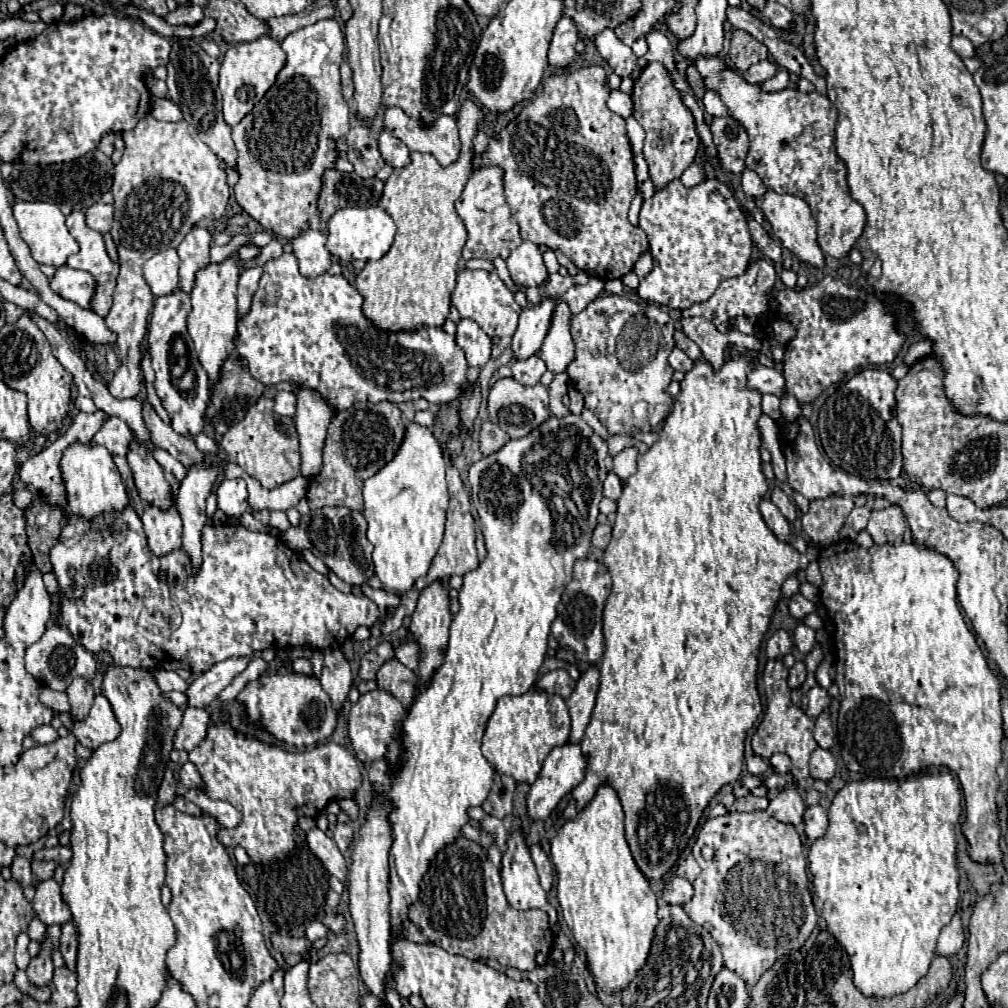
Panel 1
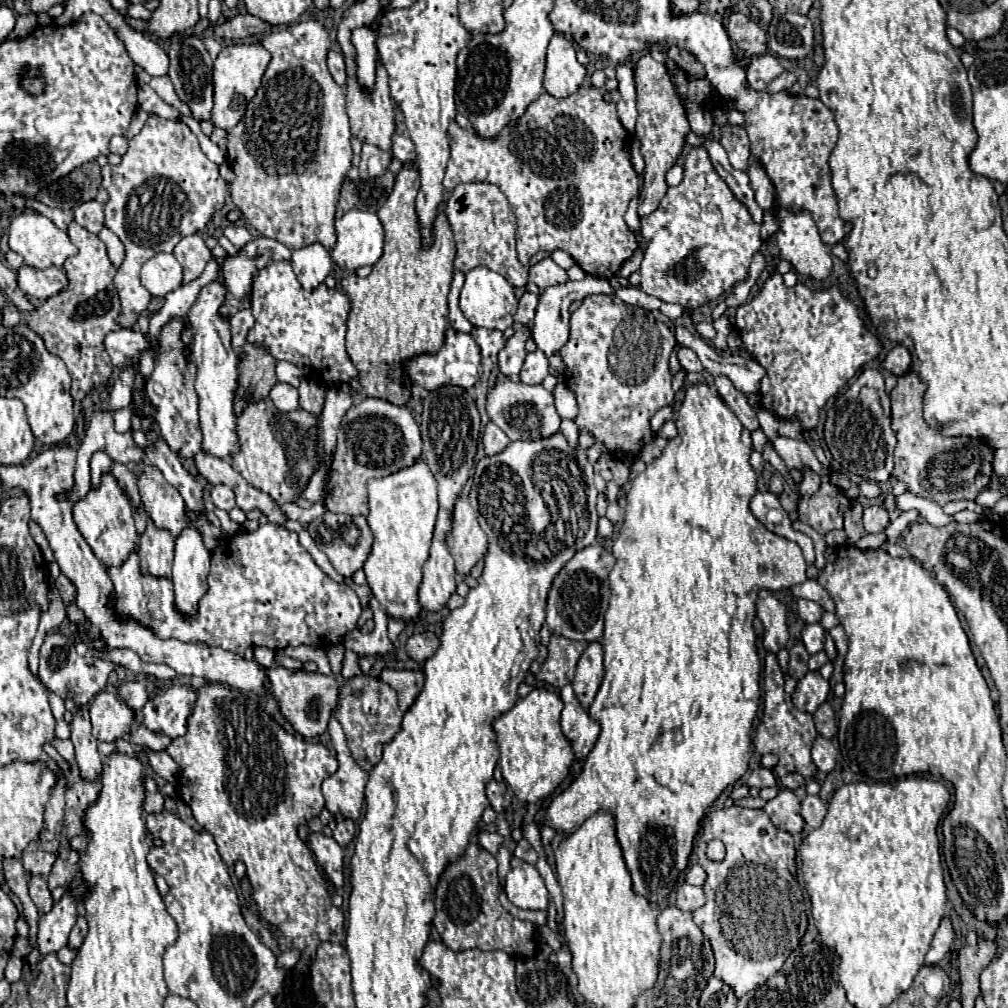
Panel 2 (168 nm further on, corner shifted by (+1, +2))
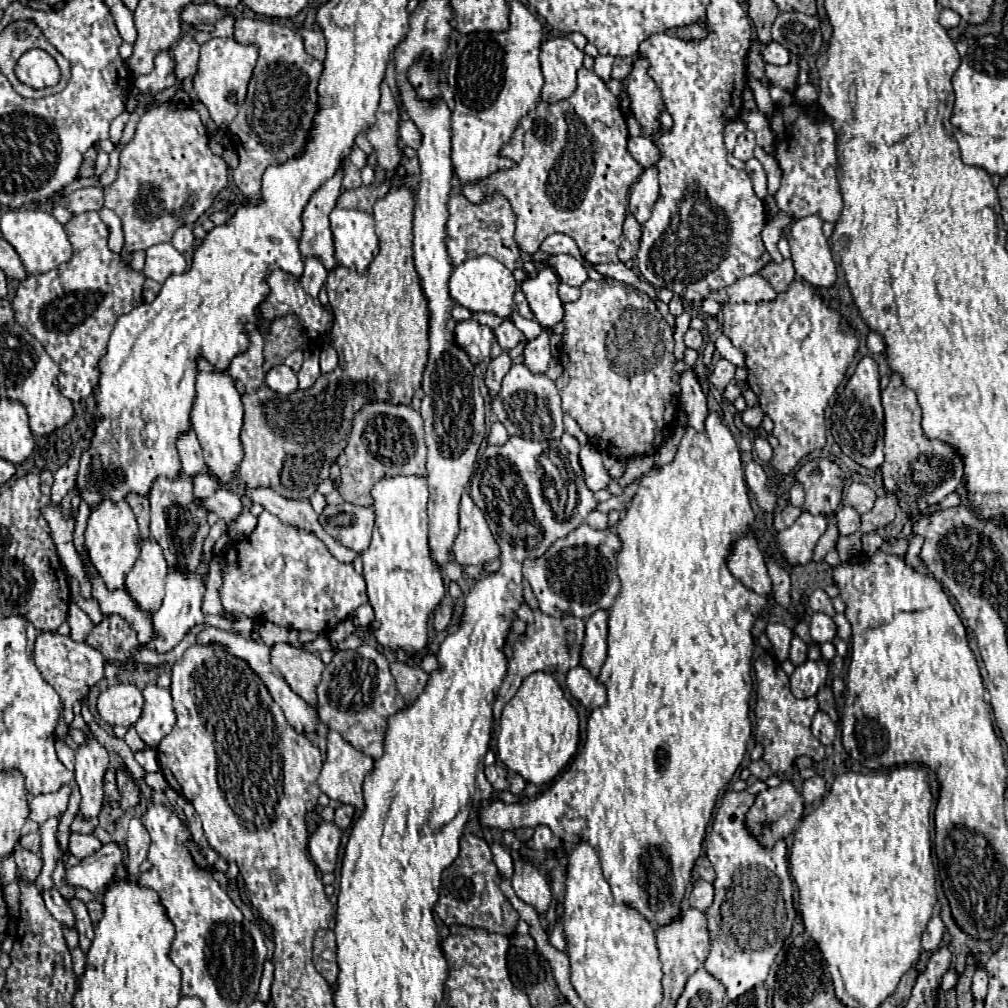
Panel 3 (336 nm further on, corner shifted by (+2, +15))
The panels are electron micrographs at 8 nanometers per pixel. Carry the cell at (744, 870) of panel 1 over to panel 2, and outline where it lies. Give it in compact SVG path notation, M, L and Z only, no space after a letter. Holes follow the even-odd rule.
M716 809L702 821L694 847L698 863L706 871L706 903L692 911L692 919L710 939L716 971L740 999L778 973L790 953L800 945L808 927L808 909L796 875L796 847L788 831L772 825L764 809ZM720 839L726 845L726 859L714 863L706 857L706 843Z

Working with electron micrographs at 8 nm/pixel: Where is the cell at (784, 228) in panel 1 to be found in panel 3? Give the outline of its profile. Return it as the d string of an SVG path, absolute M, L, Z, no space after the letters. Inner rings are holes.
M819 216L799 218L789 226L785 238L791 246L795 272L815 288L831 288L837 280L837 270L821 226Z

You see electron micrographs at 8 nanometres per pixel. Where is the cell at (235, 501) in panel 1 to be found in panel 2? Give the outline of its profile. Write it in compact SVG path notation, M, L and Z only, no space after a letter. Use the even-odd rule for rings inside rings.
M214 485L210 489L210 495L212 495L212 503L218 509L230 511L230 509L236 507L236 495L232 493L232 489L228 489L228 485Z

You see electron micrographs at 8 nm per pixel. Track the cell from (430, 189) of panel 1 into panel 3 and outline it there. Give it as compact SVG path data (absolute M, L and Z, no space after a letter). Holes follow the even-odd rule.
M405 186L377 200L373 218L379 254L373 258L367 274L337 266L339 270L331 270L327 276L325 290L335 316L331 346L339 354L337 368L321 374L309 392L295 390L283 396L263 386L255 394L241 396L245 408L241 428L245 458L239 466L239 476L247 488L273 488L281 496L309 500L317 486L329 478L331 464L337 462L347 446L351 420L363 404L411 404L415 390L421 386L429 352L429 308L413 266L413 204L413 194ZM275 430L293 434L293 446ZM283 462L285 488L279 480Z

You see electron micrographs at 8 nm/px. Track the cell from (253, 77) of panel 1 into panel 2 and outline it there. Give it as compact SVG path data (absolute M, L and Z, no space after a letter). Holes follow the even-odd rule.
M242 43L242 45L228 45L220 51L220 55L214 61L214 111L212 111L212 121L216 127L222 129L232 129L244 115L246 105L252 101L256 95L264 69L268 67L268 61L272 55L264 45L260 43Z

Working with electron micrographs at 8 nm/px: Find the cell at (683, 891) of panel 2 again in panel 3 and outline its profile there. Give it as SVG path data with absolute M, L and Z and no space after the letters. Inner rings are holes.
M699 880L699 882L695 882L695 886L693 886L691 894L689 894L689 904L693 908L699 908L701 912L705 912L711 906L713 896L715 896L713 884L709 884L705 880Z

